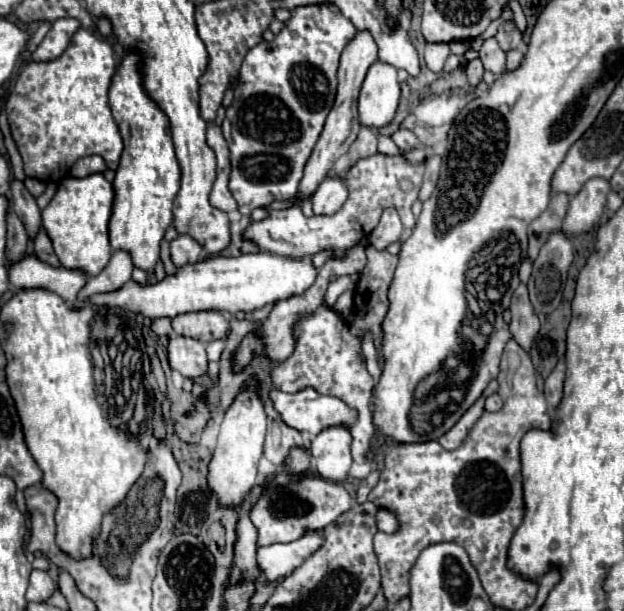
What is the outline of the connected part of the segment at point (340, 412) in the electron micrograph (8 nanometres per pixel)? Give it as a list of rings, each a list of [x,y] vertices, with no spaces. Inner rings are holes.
[[[310,388],[294,394],[272,390],[270,396],[288,426],[300,432],[310,432],[312,436],[318,436],[320,430],[330,426],[348,428],[358,418],[358,412],[344,400],[336,396],[322,396]]]

